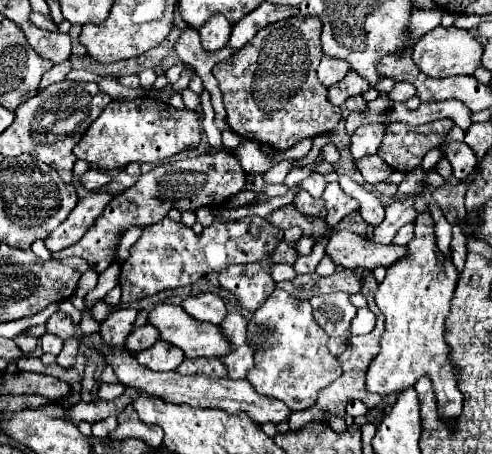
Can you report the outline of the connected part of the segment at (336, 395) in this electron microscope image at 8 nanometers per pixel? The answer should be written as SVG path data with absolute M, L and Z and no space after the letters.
M354 270L354 274L356 274L358 278L362 278L362 280L360 280L360 282L362 282L362 290L360 290L360 292L366 296L368 308L370 308L376 316L376 328L374 328L370 334L366 334L366 336L352 336L352 338L348 340L350 344L346 346L346 352L342 352L342 354L338 356L338 362L340 362L340 366L342 366L342 378L338 378L336 382L332 382L332 384L328 384L324 390L320 390L318 400L316 400L316 404L312 404L310 410L292 412L292 418L288 420L288 422L290 422L290 430L298 430L300 426L304 426L304 424L308 424L308 422L314 422L314 420L326 420L326 418L324 418L324 410L330 412L330 414L342 416L342 412L344 412L348 400L360 400L360 402L364 402L370 410L376 408L376 406L382 406L382 408L388 410L388 408L394 406L394 402L396 402L396 398L398 398L398 394L380 396L380 394L372 394L372 392L366 390L366 370L368 370L368 364L374 360L374 356L376 356L378 350L380 350L378 342L380 342L382 326L384 326L384 316L382 316L382 312L378 310L378 306L376 306L376 302L374 302L374 292L376 292L376 286L378 286L374 274L372 274L370 270Z

